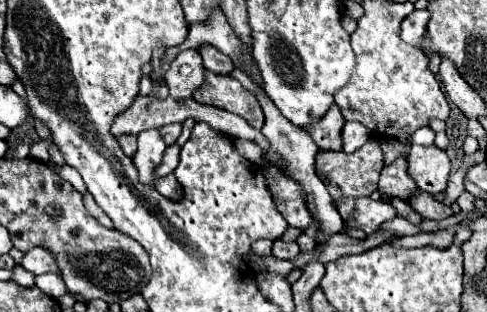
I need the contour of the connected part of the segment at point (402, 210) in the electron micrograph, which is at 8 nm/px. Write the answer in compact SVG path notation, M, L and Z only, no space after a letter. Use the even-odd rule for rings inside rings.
M392 198L390 199L390 204L396 208L398 216L402 216L402 218L410 220L412 224L420 224L420 222L422 222L422 218L418 218L418 212L414 212L414 208L412 208L412 206L410 206L406 200Z

